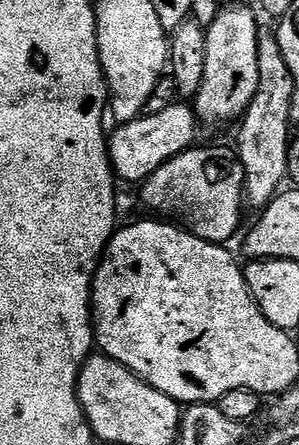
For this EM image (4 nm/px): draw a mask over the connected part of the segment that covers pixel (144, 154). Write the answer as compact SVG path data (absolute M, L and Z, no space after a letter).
M184 101L174 102L164 112L154 113L153 115L145 114L143 117L129 123L119 124L115 128L117 131L111 132L108 141L108 156L112 162L112 170L117 180L123 181L125 179L128 183L139 185L150 177L150 173L158 170L163 163L170 161L175 155L180 155L182 152L189 150L197 142L196 123L198 124L198 116L189 104L187 107L182 102Z

